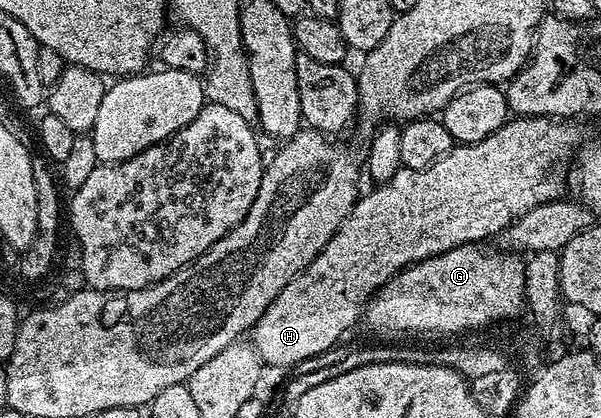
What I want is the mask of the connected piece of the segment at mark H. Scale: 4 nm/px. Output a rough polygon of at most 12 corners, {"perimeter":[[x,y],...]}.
{"perimeter":[[508,120],[364,192],[269,303],[264,366],[338,346],[410,265],[558,201],[574,120]]}

